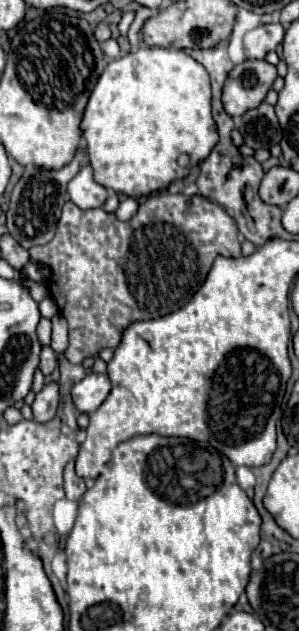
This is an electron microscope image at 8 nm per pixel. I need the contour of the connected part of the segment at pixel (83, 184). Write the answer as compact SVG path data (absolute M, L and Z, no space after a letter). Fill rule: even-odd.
M89 164L81 166L79 174L67 186L69 198L83 210L87 208L101 208L107 200L107 188L97 184L93 178L93 168Z

